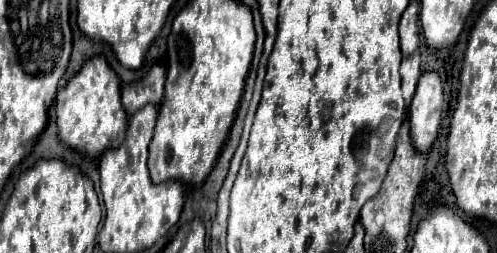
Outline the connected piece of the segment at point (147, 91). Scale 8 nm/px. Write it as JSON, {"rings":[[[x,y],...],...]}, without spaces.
{"rings":[[[153,66],[149,74],[135,84],[123,86],[121,90],[121,100],[129,116],[133,116],[137,110],[141,110],[147,104],[161,106],[163,102],[163,84],[165,84],[165,68],[163,66]]]}

